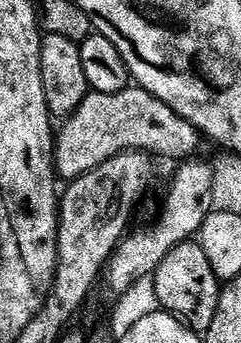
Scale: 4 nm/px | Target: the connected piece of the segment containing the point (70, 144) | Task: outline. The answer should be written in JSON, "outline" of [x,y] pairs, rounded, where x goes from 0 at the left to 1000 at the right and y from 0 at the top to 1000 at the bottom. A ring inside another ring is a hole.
{"outline":[[[568,251],[568,277],[506,277],[502,289],[419,289],[419,300],[452,300],[436,324],[436,370],[419,370],[419,394],[386,394],[386,370],[353,382],[353,347],[336,347],[336,370],[266,370],[249,382],[270,394],[270,440],[320,440],[336,464],[444,466],[481,458],[490,443],[589,440],[639,458],[689,452],[730,469],[797,466],[842,420],[842,397],[813,382],[759,341],[743,341],[689,300],[660,294],[618,265]]]}

